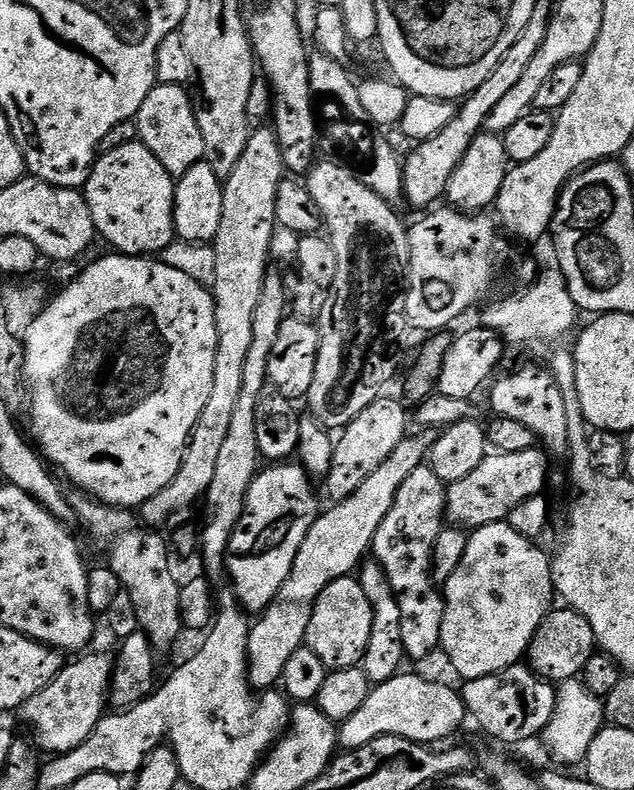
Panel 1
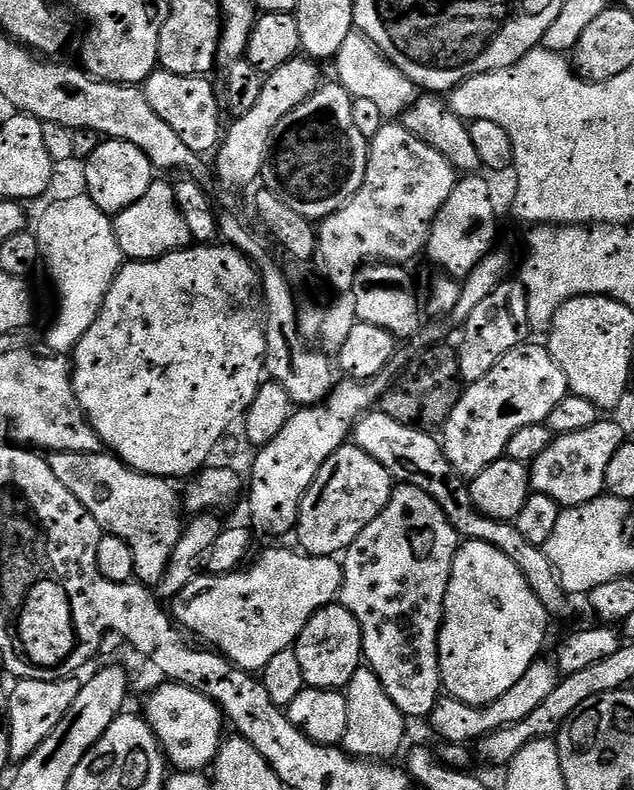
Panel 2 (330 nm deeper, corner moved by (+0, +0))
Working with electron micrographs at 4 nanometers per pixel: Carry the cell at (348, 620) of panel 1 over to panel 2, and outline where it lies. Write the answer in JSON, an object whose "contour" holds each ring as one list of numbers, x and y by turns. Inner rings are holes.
{"contour":[[333,602,317,610,310,622,306,622,294,647,298,662,302,665,302,678,309,688,347,689,350,678,354,678,354,670,361,668,364,660,360,624,340,602]]}

